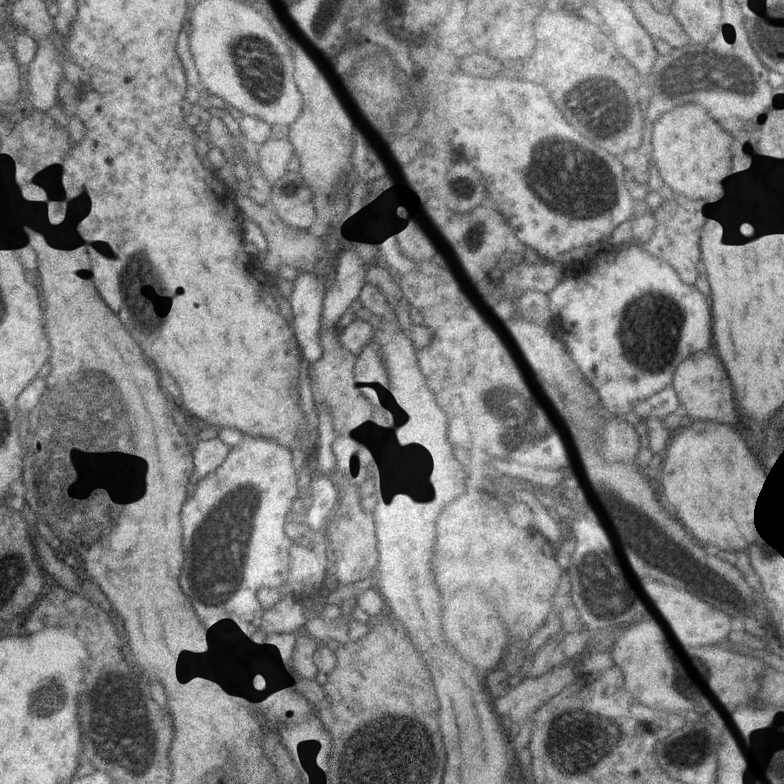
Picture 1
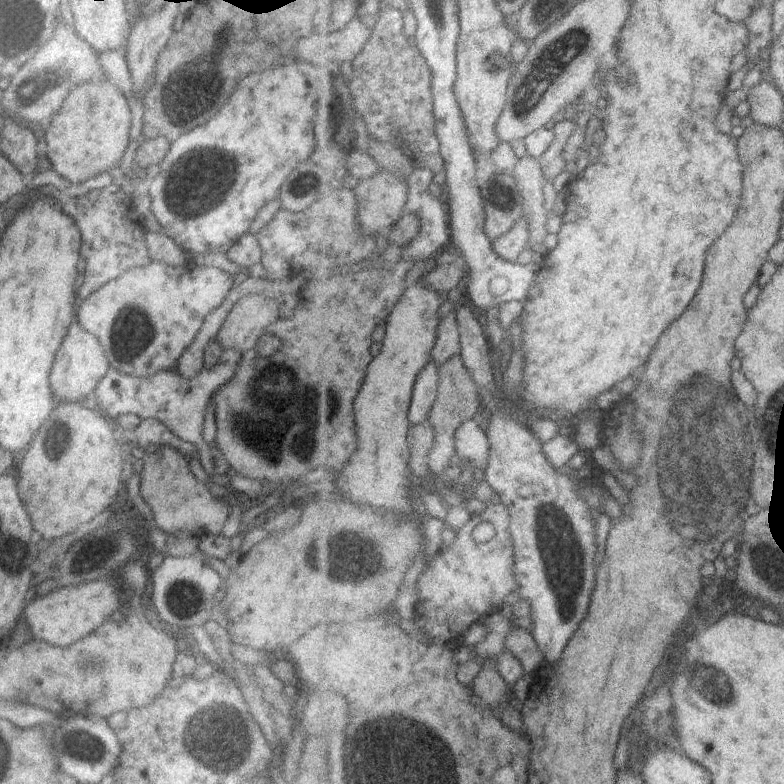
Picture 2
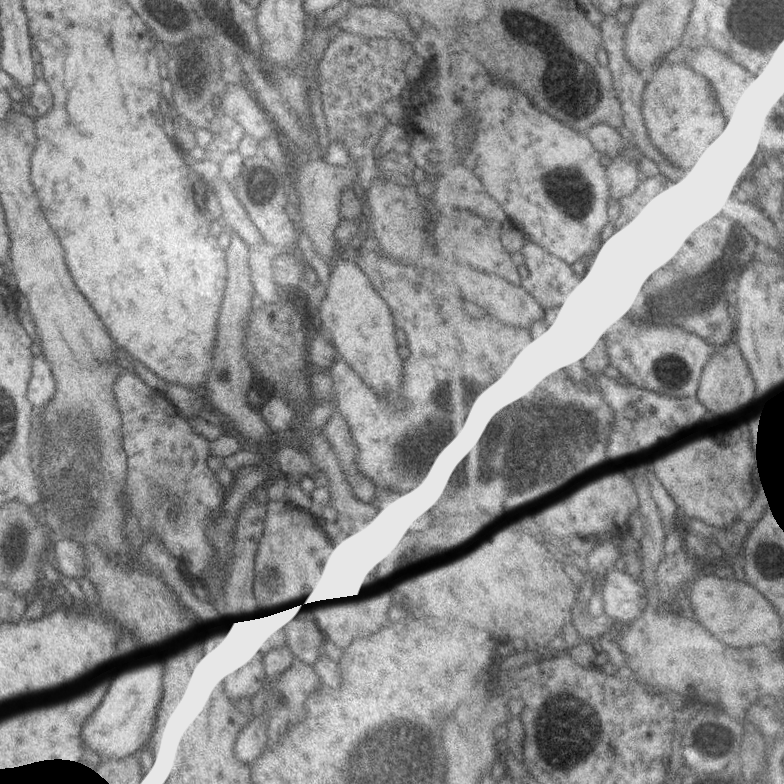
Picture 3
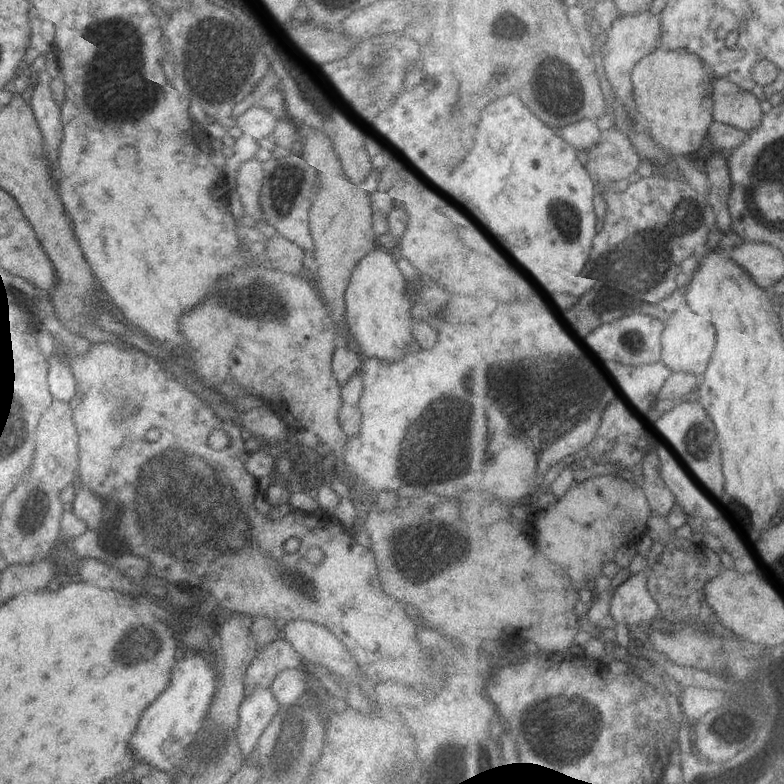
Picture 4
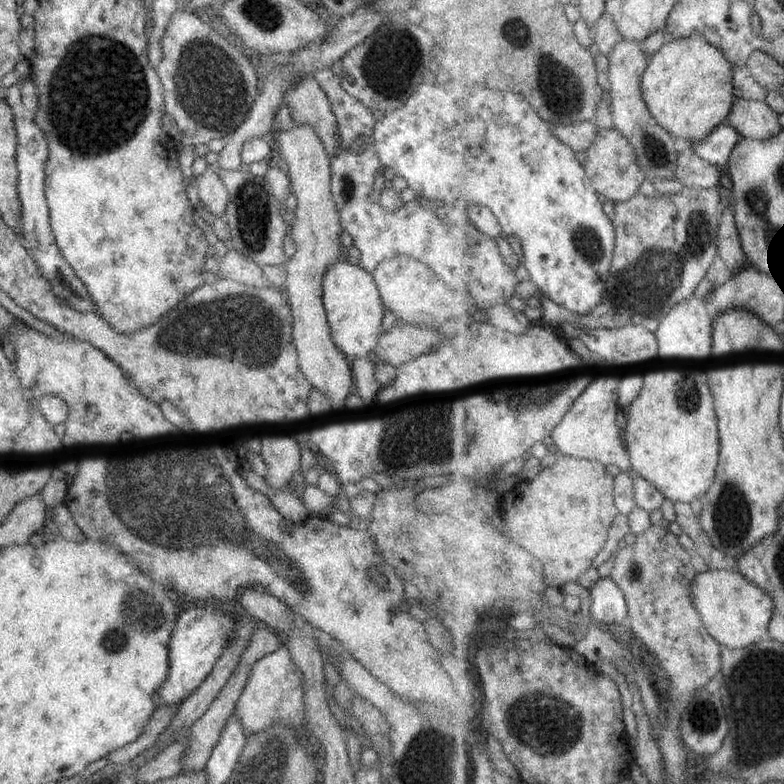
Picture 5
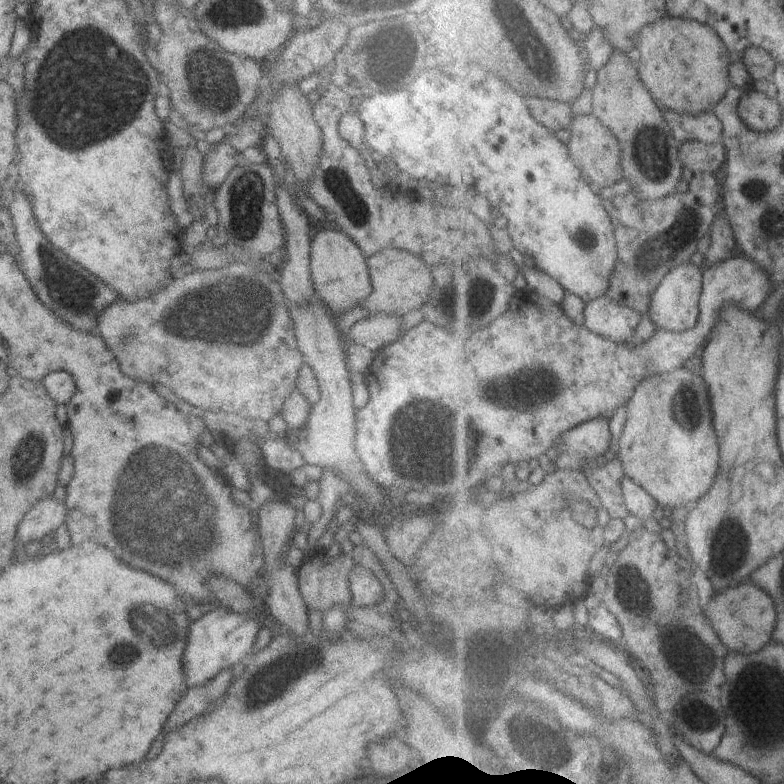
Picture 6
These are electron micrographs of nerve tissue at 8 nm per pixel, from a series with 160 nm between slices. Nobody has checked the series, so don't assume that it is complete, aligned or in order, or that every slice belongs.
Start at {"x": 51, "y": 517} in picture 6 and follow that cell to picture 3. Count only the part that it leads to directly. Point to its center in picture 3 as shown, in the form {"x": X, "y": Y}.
{"x": 3, "y": 605}

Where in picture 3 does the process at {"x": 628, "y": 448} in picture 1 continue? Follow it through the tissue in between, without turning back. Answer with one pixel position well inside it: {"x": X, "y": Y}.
{"x": 598, "y": 497}

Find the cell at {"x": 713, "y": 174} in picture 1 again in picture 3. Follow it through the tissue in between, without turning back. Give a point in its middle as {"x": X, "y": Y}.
{"x": 688, "y": 122}

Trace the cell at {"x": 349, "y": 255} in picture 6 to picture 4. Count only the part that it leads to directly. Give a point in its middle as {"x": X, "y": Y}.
{"x": 377, "y": 310}

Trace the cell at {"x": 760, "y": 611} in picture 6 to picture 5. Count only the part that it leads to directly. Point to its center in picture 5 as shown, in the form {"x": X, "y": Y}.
{"x": 739, "y": 614}

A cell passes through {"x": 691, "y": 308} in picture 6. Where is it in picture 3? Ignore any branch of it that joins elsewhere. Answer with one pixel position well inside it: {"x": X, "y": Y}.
{"x": 728, "y": 389}

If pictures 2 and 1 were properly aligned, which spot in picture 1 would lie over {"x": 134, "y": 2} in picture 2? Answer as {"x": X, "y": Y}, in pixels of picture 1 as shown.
{"x": 643, "y": 6}

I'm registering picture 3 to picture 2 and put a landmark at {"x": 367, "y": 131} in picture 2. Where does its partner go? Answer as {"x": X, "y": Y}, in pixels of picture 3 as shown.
{"x": 398, "y": 121}

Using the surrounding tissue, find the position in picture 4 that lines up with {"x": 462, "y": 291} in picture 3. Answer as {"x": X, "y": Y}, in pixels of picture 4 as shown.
{"x": 494, "y": 288}

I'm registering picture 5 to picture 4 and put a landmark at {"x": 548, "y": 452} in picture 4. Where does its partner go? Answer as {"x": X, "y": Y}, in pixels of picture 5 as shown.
{"x": 528, "y": 437}

